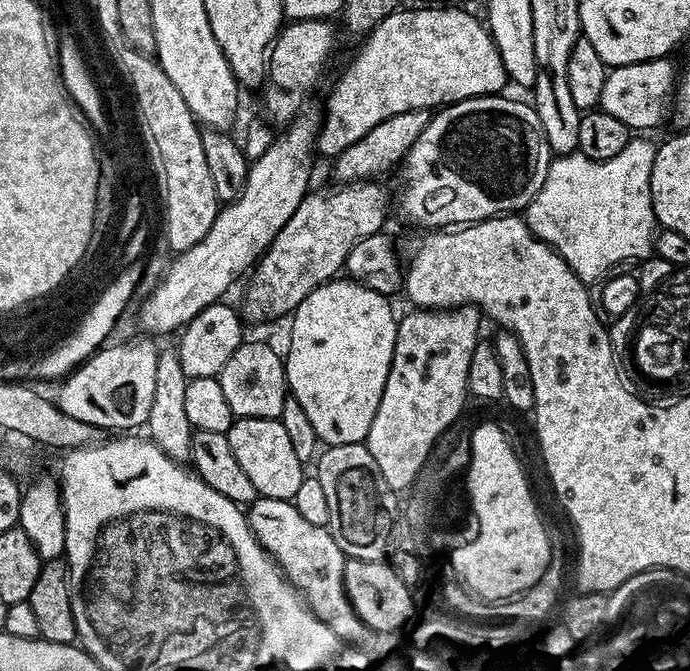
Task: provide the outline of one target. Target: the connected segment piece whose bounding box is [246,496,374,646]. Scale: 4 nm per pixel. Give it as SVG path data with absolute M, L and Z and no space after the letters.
M260 496L247 505L246 515L256 540L276 561L281 572L297 588L317 618L326 622L326 626L330 626L330 630L334 630L338 638L350 645L364 646L368 639L373 639L372 629L368 628L366 622L357 614L348 598L344 581L346 557L327 528L314 526L314 522L306 522L306 518L298 513L295 503L265 496Z

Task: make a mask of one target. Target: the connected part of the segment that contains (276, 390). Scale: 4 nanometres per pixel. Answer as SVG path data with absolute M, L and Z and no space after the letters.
M252 338L245 339L238 350L234 350L230 362L222 366L218 379L222 394L226 394L226 402L230 402L233 417L280 419L284 400L290 393L284 373L284 356L276 353L270 345Z

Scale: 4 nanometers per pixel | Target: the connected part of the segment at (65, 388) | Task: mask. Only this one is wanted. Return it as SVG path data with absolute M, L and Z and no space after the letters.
M151 339L148 340L128 340L125 344L112 344L109 343L107 346L101 347L99 351L93 353L92 356L88 357L85 362L80 364L79 367L69 372L66 377L63 378L60 389L57 390L56 396L54 395L54 403L63 410L66 414L70 414L70 418L78 418L78 422L90 422L90 426L101 430L107 430L107 428L120 428L116 430L140 430L147 425L148 415L150 414L150 406L154 403L154 373L158 367L158 348L157 345L152 345Z

